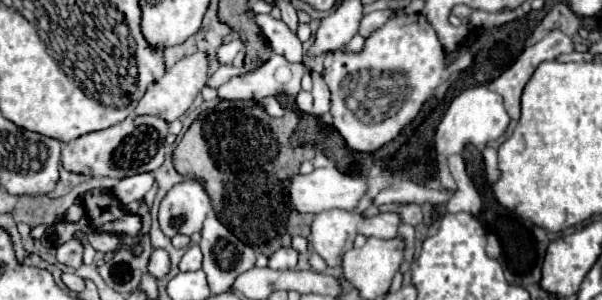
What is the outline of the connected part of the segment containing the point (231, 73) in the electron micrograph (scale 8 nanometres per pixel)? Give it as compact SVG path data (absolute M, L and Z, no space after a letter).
M225 65L225 67L219 67L211 77L209 77L209 81L207 81L207 87L213 87L213 89L217 89L219 85L223 85L225 81L229 81L231 77L235 77L235 75L239 75L239 71L233 67L233 65Z

